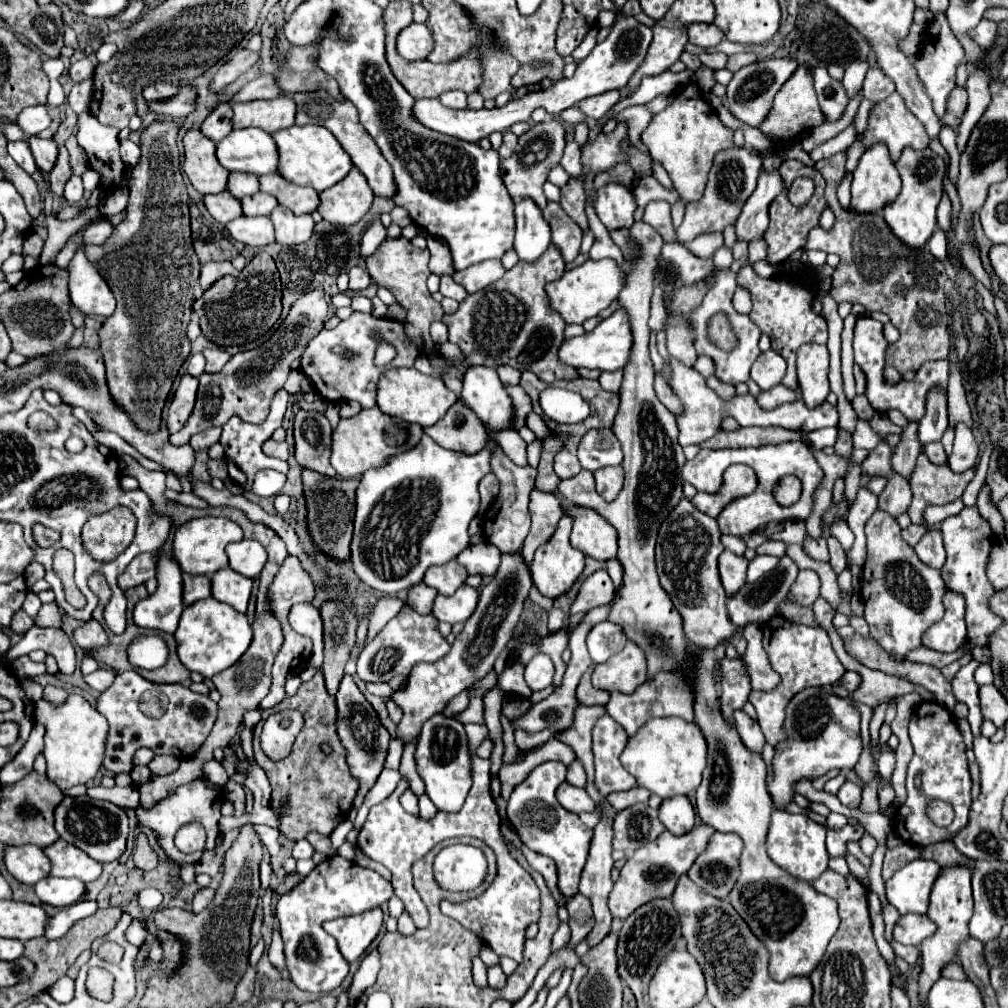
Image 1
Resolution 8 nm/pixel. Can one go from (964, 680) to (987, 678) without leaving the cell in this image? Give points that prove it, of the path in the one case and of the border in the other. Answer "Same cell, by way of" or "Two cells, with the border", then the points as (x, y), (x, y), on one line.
Two cells, with the border (979, 686), (976, 682), (976, 679), (974, 678), (974, 674), (976, 673), (976, 670), (981, 666), (981, 664)

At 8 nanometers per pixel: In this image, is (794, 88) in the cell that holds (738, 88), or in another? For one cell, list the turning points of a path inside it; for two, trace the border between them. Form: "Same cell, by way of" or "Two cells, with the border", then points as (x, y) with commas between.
Two cells, with the border (757, 127), (766, 119), (780, 88), (792, 77), (792, 74), (799, 65)

